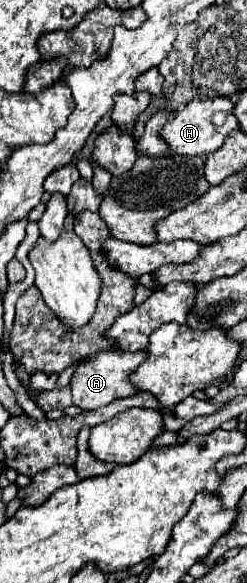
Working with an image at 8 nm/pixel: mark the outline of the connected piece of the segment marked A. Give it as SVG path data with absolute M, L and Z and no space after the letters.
M102 351L102 353L98 353L94 359L80 365L72 375L70 385L72 385L74 405L92 411L92 409L108 405L114 399L136 395L138 389L130 381L130 377L138 369L138 365L146 361L146 357L148 357L148 351L136 351L136 353L130 353L130 351Z

